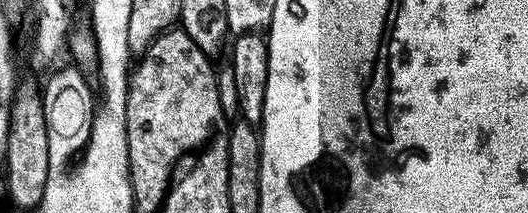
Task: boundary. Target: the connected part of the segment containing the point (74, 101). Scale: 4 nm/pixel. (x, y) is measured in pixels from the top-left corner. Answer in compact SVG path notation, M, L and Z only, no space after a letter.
M76 65L61 67L49 80L45 87L40 88L41 104L47 121L47 157L49 158L49 172L45 178L45 187L53 187L53 183L61 183L71 169L69 154L80 152L91 137L93 112L95 110L95 93L89 89L85 81L86 75L82 68Z

